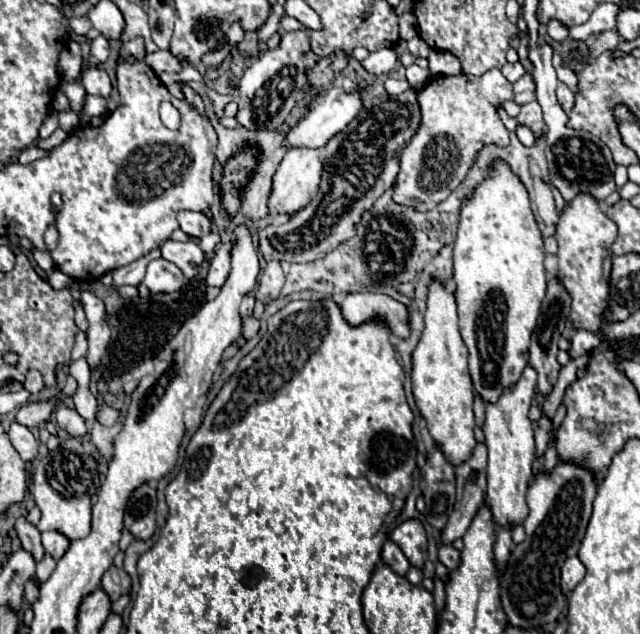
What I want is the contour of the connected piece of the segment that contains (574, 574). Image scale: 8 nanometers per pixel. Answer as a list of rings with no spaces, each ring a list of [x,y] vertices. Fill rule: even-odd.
[[[578,557],[566,559],[566,563],[562,565],[562,579],[560,579],[562,593],[572,591],[582,581],[584,575],[586,575],[586,569],[584,569],[584,565],[582,565],[582,561]]]

